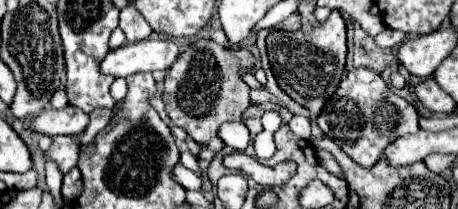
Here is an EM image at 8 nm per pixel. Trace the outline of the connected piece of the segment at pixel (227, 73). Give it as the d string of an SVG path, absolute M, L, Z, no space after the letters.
M206 38L194 42L180 54L166 74L162 100L166 104L168 116L200 146L208 144L208 140L218 134L224 122L240 120L242 112L250 106L250 88L240 78L240 74L250 66L254 66L254 58L244 48L222 48L214 40Z

